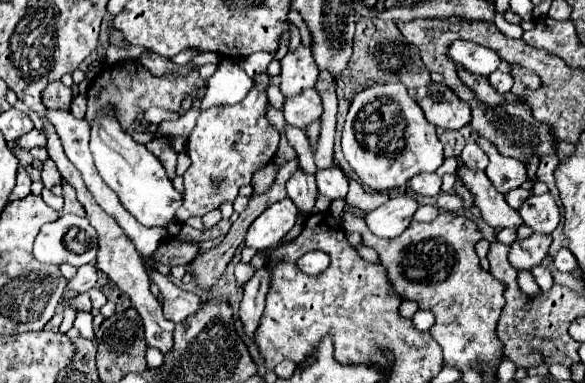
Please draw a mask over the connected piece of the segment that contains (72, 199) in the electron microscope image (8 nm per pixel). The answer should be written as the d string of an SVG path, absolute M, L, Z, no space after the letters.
M64 184L62 188L64 188L64 208L62 208L62 212L64 212L64 214L78 214L78 216L86 216L86 212L84 212L82 204L80 204L80 202L78 202L78 198L76 198L74 188L72 188L70 184Z

